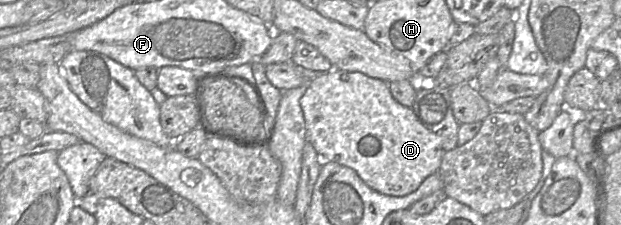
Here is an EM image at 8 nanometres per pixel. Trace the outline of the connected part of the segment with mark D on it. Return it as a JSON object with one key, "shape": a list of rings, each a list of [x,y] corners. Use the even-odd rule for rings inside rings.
{"shape":[[[340,69],[312,73],[300,105],[308,140],[321,160],[353,169],[379,193],[408,195],[428,176],[439,172],[445,153],[441,138],[420,122],[413,108],[400,104],[392,96],[384,80]]]}

